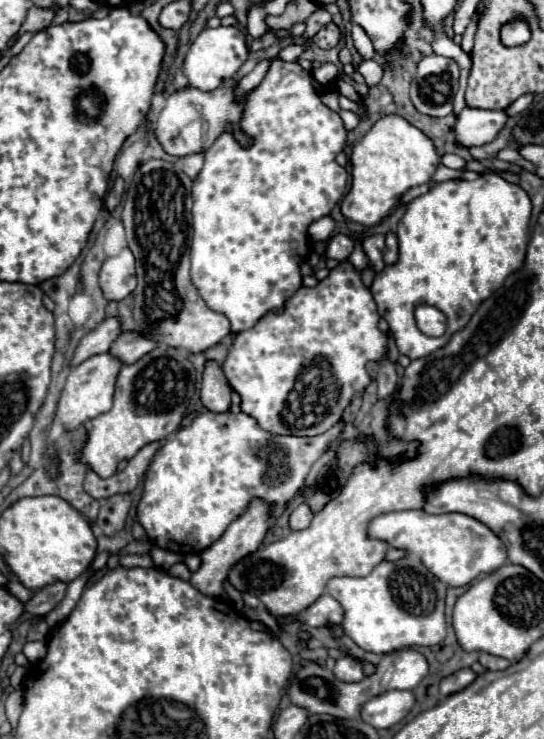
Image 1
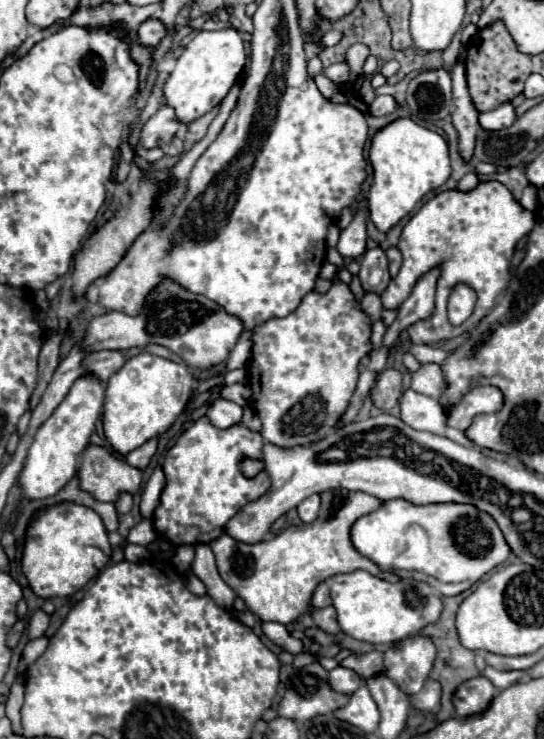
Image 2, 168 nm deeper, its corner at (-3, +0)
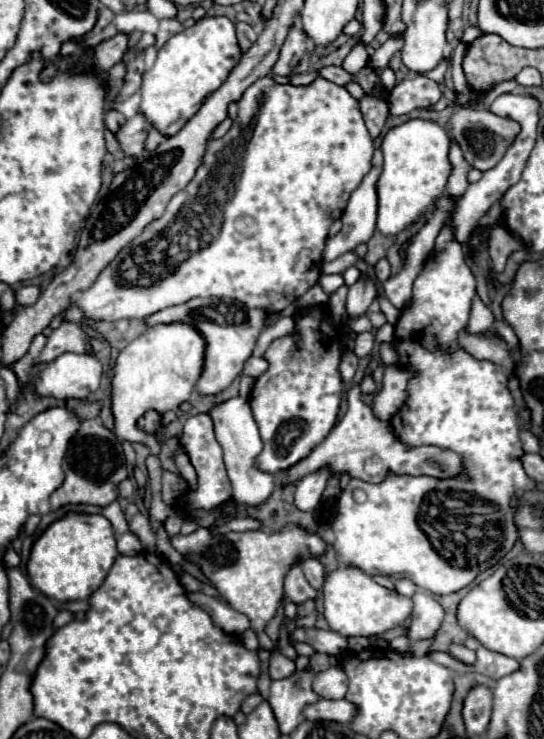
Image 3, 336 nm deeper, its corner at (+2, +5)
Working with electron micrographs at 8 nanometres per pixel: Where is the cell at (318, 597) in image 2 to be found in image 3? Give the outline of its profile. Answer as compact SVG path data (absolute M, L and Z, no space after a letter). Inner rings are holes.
M306 557L302 561L302 571L314 589L320 589L324 585L324 567L316 557Z

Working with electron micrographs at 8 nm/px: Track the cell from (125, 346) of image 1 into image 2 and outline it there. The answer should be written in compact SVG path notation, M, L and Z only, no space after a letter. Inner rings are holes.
M99 350L85 358L85 372L95 374L101 382L107 382L115 370L125 366L127 358L129 356L119 350Z

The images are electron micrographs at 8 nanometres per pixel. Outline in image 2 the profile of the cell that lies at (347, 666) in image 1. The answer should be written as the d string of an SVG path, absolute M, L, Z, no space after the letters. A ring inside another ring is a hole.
M337 666L329 672L329 684L335 692L343 692L343 694L353 694L359 686L361 686L361 676L351 670L351 668L343 668Z

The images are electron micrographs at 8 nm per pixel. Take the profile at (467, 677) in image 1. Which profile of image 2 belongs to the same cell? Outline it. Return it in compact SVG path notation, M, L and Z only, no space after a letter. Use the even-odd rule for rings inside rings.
M485 676L471 678L463 686L459 686L459 690L455 692L455 698L451 698L455 706L455 714L459 718L465 718L465 716L483 712L491 702L491 698L495 696L495 692L497 690Z

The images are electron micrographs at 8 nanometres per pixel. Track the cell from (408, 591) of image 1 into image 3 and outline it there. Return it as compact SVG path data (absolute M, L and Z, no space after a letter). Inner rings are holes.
M338 567L324 579L324 619L332 631L344 637L370 637L404 623L412 613L412 599L378 585L356 567Z

